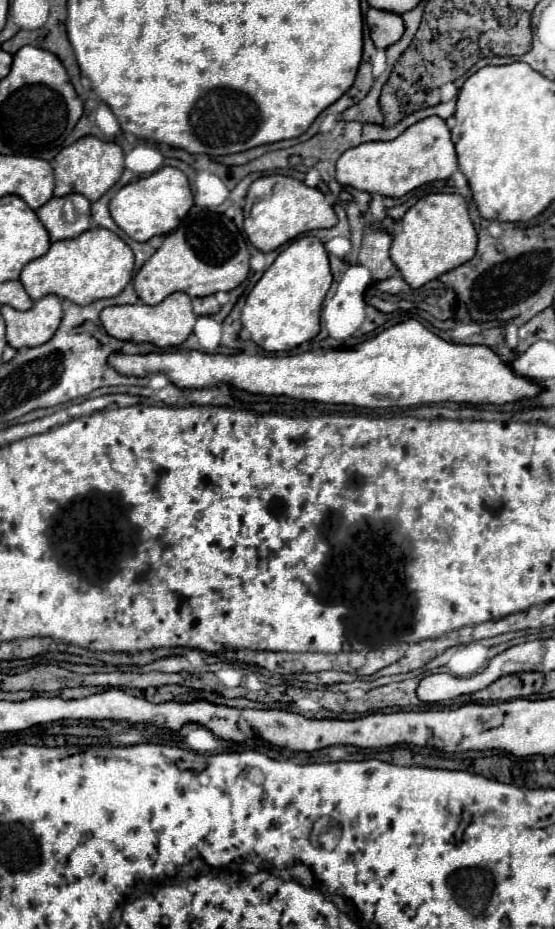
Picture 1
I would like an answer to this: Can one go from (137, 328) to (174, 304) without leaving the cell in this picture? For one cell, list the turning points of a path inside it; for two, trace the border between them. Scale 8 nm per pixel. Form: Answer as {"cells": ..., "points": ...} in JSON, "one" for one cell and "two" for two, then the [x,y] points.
{"cells":"one","points":[[154,319]]}

